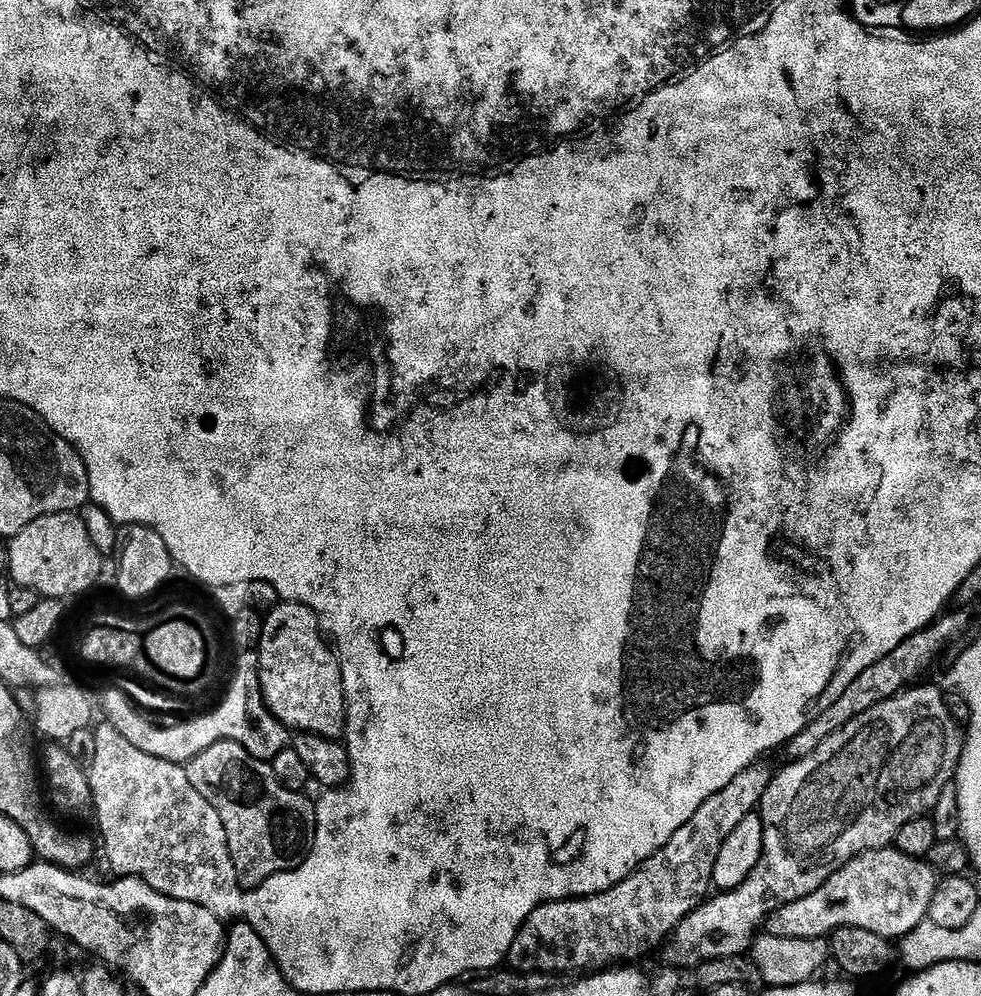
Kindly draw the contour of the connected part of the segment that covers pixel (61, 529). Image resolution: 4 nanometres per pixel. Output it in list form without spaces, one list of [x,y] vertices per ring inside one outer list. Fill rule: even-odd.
[[[59,512],[38,518],[30,526],[22,529],[17,536],[11,537],[8,548],[8,572],[12,575],[12,584],[28,588],[40,598],[76,598],[77,589],[84,588],[93,579],[98,567],[96,556],[88,547],[88,531],[79,515],[71,512]]]

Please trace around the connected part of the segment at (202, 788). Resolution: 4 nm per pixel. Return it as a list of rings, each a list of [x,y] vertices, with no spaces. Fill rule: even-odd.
[[[223,740],[198,754],[188,761],[186,771],[190,778],[190,786],[218,810],[218,818],[222,818],[222,826],[226,830],[228,853],[236,871],[236,880],[244,890],[256,888],[272,876],[280,872],[289,872],[298,867],[308,855],[312,847],[312,833],[316,823],[316,810],[313,801],[307,800],[304,792],[286,790],[274,778],[271,763],[255,760],[247,750],[232,740]]]

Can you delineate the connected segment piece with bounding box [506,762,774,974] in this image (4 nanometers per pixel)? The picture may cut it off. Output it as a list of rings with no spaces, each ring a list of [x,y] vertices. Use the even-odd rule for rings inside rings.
[[[757,762],[742,770],[742,774],[738,774],[738,778],[730,782],[730,786],[706,798],[706,802],[698,806],[694,818],[690,818],[690,822],[686,822],[686,826],[682,826],[682,830],[678,830],[678,834],[674,834],[674,838],[670,838],[666,846],[662,846],[649,860],[641,862],[626,879],[610,890],[600,892],[597,896],[581,896],[579,900],[553,900],[550,904],[541,904],[516,931],[514,942],[508,947],[507,967],[521,974],[592,972],[595,968],[606,967],[607,964],[636,962],[639,956],[646,955],[655,944],[663,945],[675,928],[698,905],[709,899],[708,888],[713,887],[714,862],[718,850],[722,850],[722,842],[726,842],[726,838],[734,834],[742,818],[753,815],[759,809],[760,799],[764,797],[773,775],[773,769],[768,769],[764,762]]]

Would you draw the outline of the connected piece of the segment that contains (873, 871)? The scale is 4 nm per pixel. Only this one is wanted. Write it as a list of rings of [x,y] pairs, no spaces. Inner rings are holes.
[[[894,846],[863,852],[839,868],[814,894],[770,913],[762,928],[769,936],[813,942],[819,941],[819,936],[831,937],[839,928],[857,928],[896,942],[925,923],[937,883],[938,873],[927,859],[907,856]]]

